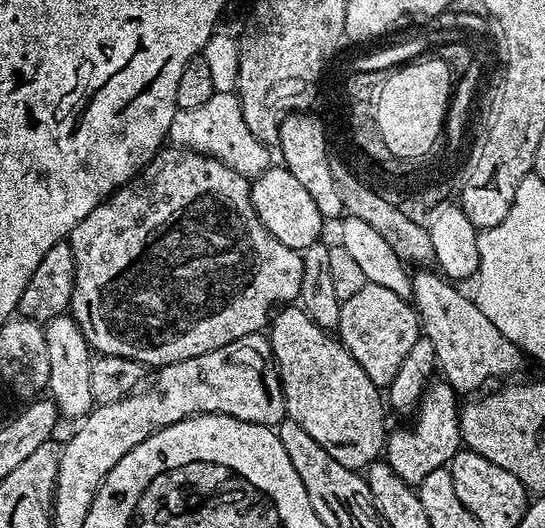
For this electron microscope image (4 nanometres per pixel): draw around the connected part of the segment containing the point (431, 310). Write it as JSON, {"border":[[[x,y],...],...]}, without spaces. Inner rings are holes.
{"border":[[[419,271],[415,278],[411,281],[410,300],[415,306],[416,313],[419,314],[422,332],[432,341],[436,351],[436,362],[438,368],[442,371],[442,380],[455,388],[456,394],[465,395],[474,394],[476,391],[482,390],[486,381],[491,381],[495,377],[495,373],[515,373],[522,367],[525,362],[525,354],[519,349],[514,341],[511,341],[505,335],[501,335],[501,331],[497,331],[497,327],[493,327],[493,323],[489,323],[489,319],[485,319],[485,311],[481,311],[481,307],[476,305],[470,296],[467,297],[458,289],[458,284],[452,283],[450,280],[444,279],[438,272],[427,273],[431,271]]]}

